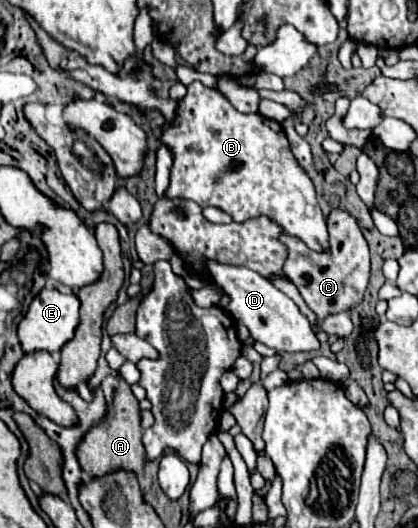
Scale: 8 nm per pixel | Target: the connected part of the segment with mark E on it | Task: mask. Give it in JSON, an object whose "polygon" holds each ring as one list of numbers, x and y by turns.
{"polygon":[[43,288,35,300,29,304,27,314,19,322,19,342,23,346,23,352,35,352,35,350,47,350,47,352,59,352,61,346,71,340,75,328,79,324,79,300,73,294,63,294,59,290]]}

